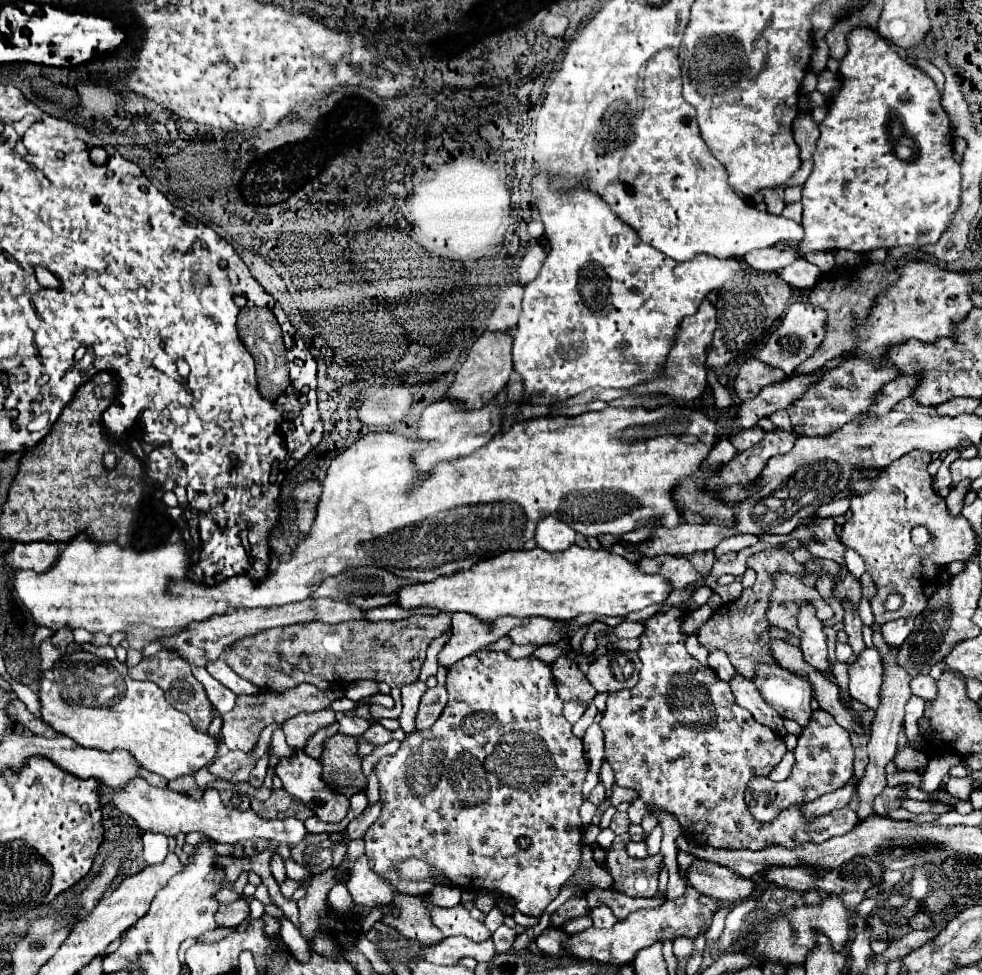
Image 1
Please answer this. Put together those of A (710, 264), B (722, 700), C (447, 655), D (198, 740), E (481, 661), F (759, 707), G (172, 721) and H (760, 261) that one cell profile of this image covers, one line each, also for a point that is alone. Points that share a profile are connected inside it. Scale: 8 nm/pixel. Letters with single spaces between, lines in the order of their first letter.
A
B
C
D G
E
F
H

